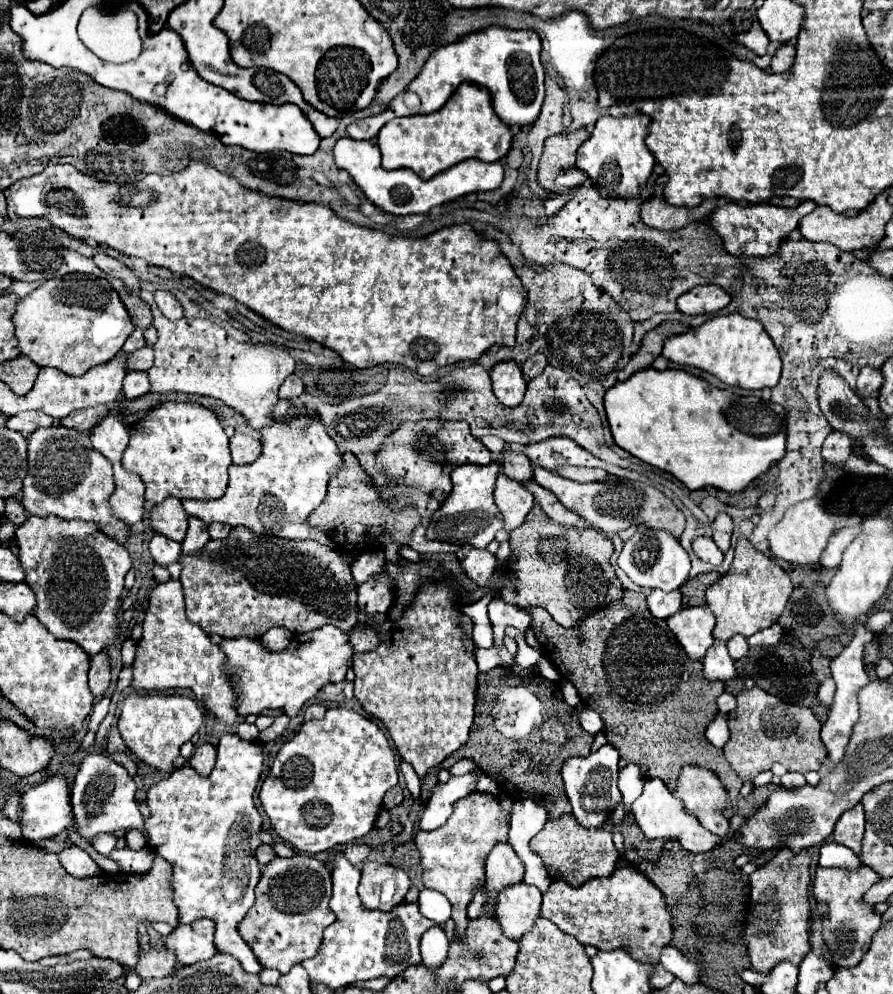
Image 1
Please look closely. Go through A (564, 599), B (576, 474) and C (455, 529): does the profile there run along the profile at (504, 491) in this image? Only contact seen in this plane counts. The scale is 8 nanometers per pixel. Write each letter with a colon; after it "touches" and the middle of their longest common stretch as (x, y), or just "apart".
A: touches (524, 519)
B: apart
C: touches (495, 503)

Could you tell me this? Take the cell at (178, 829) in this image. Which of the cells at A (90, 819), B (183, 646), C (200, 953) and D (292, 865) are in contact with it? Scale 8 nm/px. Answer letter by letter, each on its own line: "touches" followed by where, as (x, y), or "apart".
A: touches (145, 830)
B: touches (245, 739)
C: touches (214, 929)
D: touches (243, 919)

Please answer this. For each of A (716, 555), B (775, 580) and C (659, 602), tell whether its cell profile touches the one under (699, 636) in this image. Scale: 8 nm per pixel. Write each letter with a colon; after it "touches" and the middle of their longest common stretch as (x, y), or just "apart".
A: apart
B: touches (714, 620)
C: touches (673, 613)

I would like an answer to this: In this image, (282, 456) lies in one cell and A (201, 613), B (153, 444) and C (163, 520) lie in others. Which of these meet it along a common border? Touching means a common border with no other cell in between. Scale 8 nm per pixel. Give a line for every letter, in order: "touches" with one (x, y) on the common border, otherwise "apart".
A: touches (283, 537)
B: touches (218, 496)
C: touches (183, 508)

